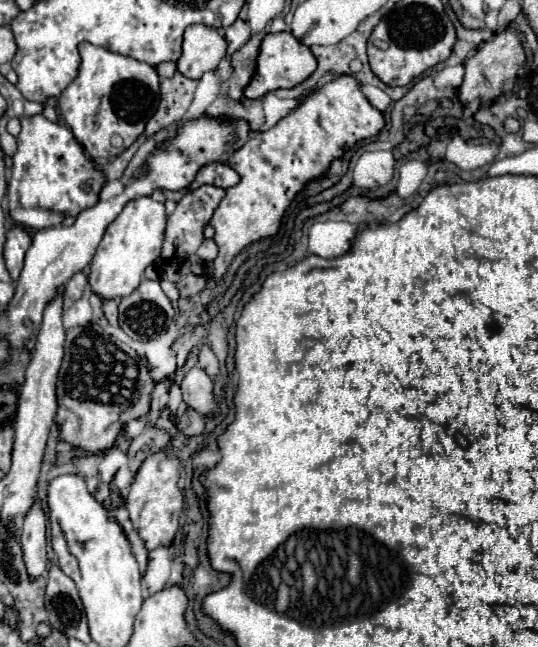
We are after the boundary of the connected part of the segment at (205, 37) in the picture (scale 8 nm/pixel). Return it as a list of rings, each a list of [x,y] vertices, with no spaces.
[[[204,24],[188,26],[184,32],[182,56],[176,62],[178,70],[188,78],[198,80],[226,56],[226,46],[228,42],[218,28]]]

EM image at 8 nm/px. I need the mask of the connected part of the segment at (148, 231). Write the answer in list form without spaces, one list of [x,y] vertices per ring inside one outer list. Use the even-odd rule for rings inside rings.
[[[136,198],[124,206],[118,218],[106,228],[104,238],[90,262],[88,284],[96,296],[102,300],[116,300],[130,296],[142,282],[144,270],[160,258],[164,240],[166,214],[164,204],[146,198]]]

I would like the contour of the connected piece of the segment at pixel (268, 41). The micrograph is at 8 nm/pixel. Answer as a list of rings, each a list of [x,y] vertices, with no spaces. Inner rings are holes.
[[[278,32],[278,34],[266,34],[264,44],[260,48],[260,56],[258,56],[258,70],[256,76],[252,78],[252,82],[246,88],[246,96],[248,98],[260,98],[272,90],[278,88],[292,88],[302,84],[308,76],[312,76],[312,72],[316,70],[316,56],[312,54],[312,50],[302,44],[292,32]]]

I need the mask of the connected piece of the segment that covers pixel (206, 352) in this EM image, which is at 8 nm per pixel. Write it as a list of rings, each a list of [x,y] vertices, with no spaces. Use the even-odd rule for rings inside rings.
[[[202,346],[202,348],[200,348],[198,366],[200,366],[210,378],[216,378],[216,376],[220,374],[220,362],[218,362],[218,358],[214,356],[214,352],[212,352],[208,346]]]

